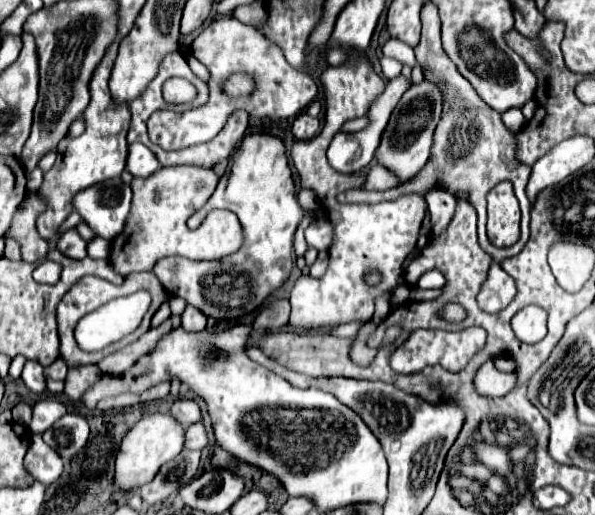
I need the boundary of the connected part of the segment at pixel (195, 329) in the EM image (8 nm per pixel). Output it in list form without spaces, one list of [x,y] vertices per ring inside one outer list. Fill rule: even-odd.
[[[187,305],[185,313],[181,315],[183,331],[187,331],[187,333],[201,333],[205,329],[205,323],[207,323],[207,317],[199,309]]]

